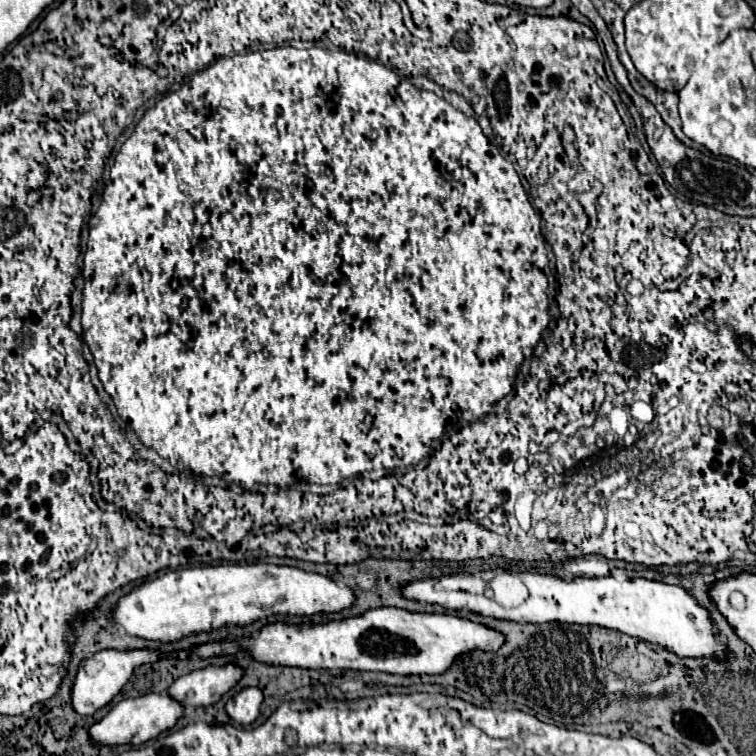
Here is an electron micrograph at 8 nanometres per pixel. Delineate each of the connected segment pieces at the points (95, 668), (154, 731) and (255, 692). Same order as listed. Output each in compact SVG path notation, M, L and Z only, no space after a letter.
M99 651L95 655L91 655L89 659L85 659L79 665L77 677L75 677L75 685L73 685L73 709L79 715L93 715L97 709L101 709L103 705L107 705L121 689L123 685L129 681L133 669L137 665L143 663L151 663L159 657L157 651Z
M147 693L137 699L119 701L99 723L91 727L91 739L97 745L141 745L149 739L155 739L159 733L169 731L185 715L185 707L173 699L169 693Z
M247 687L227 701L227 713L239 725L251 725L261 715L263 693L257 687Z

